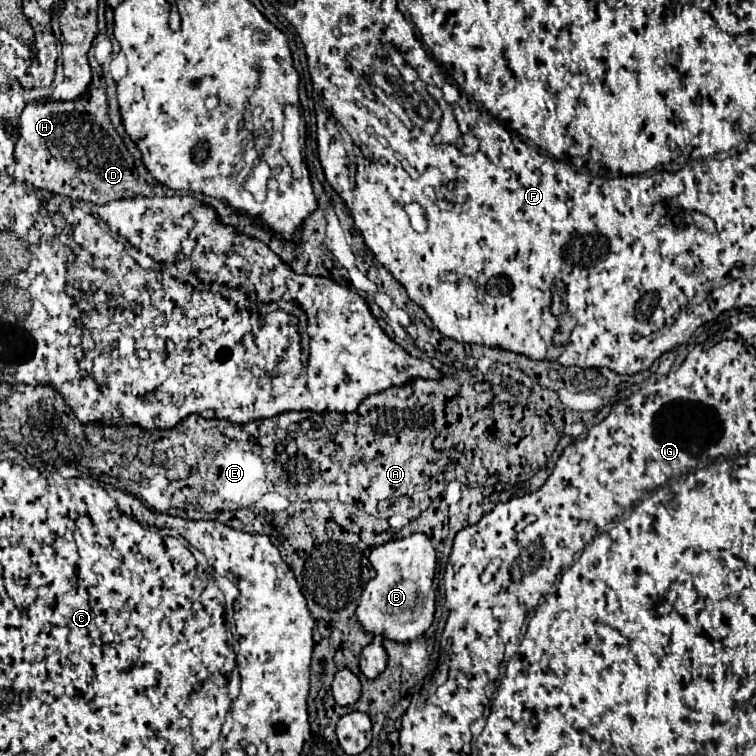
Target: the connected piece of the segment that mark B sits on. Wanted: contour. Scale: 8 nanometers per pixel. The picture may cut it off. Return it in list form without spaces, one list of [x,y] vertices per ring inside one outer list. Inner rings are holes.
[[[413,533],[411,537],[379,545],[371,551],[369,563],[377,575],[363,587],[351,621],[359,623],[367,633],[381,635],[397,643],[409,643],[421,637],[429,629],[435,613],[435,593],[431,583],[437,557],[429,537]]]

